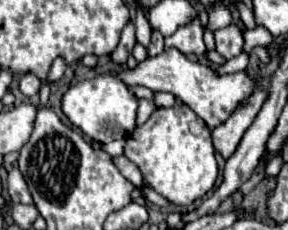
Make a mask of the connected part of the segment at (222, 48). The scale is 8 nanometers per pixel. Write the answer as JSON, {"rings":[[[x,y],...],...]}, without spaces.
{"rings":[[[236,22],[228,24],[222,30],[216,30],[214,32],[214,38],[216,38],[216,50],[224,58],[234,58],[234,56],[242,54],[244,36],[242,36],[242,30],[240,30],[240,26]]]}

